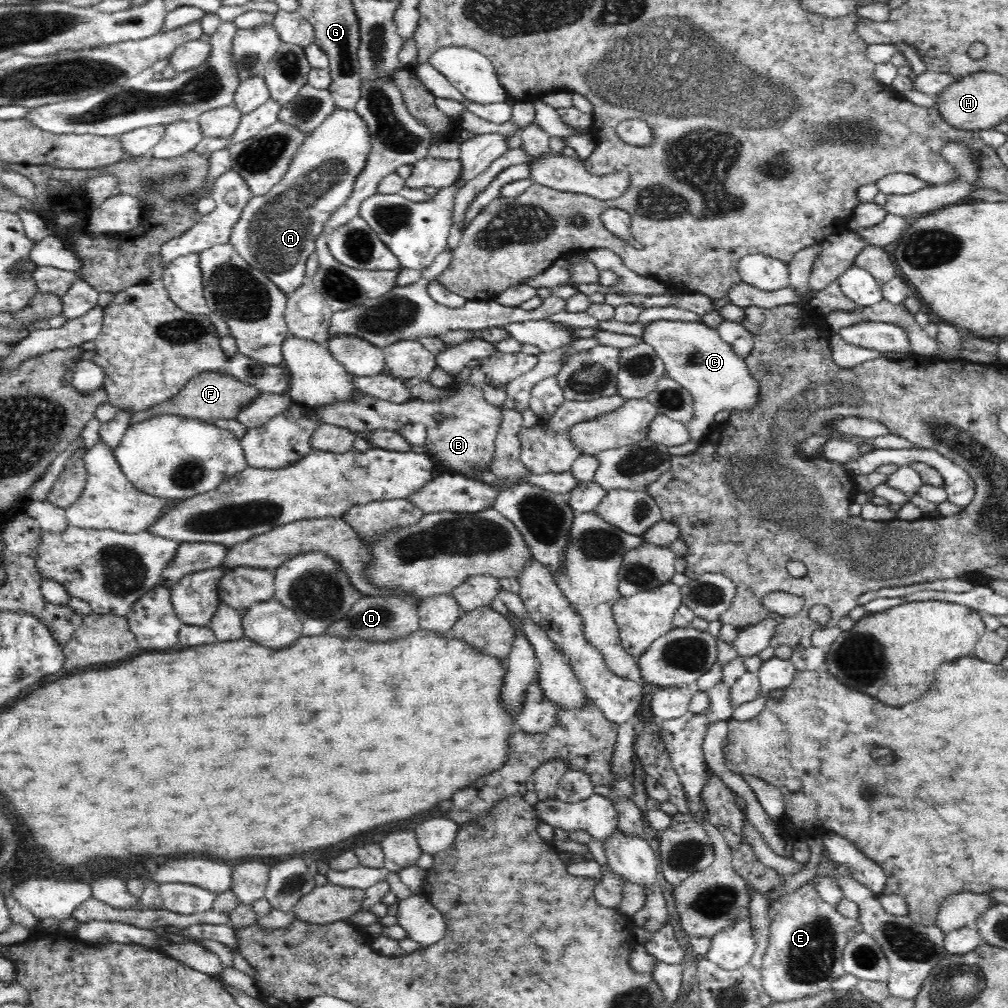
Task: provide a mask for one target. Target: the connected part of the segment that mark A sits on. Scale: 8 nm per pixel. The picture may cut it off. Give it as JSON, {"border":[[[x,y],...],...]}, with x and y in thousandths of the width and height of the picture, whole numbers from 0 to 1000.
{"border":[[[331,107],[319,123],[306,133],[288,162],[282,177],[260,194],[251,194],[242,205],[238,218],[230,227],[227,241],[248,265],[266,274],[284,293],[290,293],[302,281],[305,259],[313,251],[312,241],[322,229],[328,214],[348,195],[353,178],[362,168],[369,147],[368,133],[363,121],[352,107]]]}

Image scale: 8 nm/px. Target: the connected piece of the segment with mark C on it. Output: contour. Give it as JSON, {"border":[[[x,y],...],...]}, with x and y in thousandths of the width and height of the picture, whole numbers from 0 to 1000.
{"border":[[[653,317],[645,320],[638,333],[659,358],[663,373],[673,378],[688,395],[689,414],[680,421],[686,436],[677,442],[663,444],[667,453],[692,446],[710,422],[713,409],[743,408],[754,401],[753,379],[744,371],[740,356],[714,334],[711,326],[698,319]]]}

